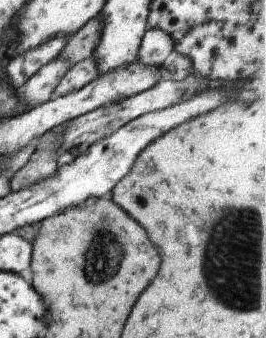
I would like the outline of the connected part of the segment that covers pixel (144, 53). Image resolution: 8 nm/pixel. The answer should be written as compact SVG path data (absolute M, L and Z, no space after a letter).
M148 28L143 35L138 58L148 66L163 67L174 53L174 42L164 30Z

